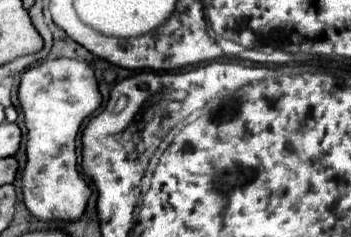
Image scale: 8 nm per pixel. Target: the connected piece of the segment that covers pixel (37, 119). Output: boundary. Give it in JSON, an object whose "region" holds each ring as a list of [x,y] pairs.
{"region":[[[74,58],[44,60],[22,74],[18,100],[28,128],[26,168],[22,172],[26,208],[40,220],[80,218],[90,198],[90,188],[76,166],[76,134],[82,120],[98,110],[102,102],[94,70]]]}

